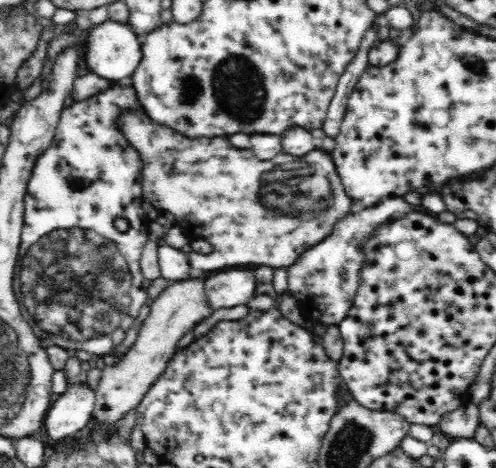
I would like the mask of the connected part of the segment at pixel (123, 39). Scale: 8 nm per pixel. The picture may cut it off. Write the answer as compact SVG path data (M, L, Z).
M110 19L92 25L88 30L88 37L84 45L85 52L83 56L87 66L86 71L112 81L130 77L130 74L136 70L136 66L140 64L142 58L138 35L132 31L132 27L129 24L114 22Z

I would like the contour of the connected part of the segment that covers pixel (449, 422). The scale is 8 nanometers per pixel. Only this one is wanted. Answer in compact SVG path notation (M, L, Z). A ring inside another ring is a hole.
M470 402L465 407L460 406L460 408L444 414L440 422L435 425L435 429L451 440L473 438L476 428L480 424L479 405Z

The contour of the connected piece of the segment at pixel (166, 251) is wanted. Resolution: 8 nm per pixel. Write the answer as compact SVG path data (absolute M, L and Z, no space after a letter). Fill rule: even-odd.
M166 244L159 245L157 250L160 276L170 282L184 281L192 278L188 255Z

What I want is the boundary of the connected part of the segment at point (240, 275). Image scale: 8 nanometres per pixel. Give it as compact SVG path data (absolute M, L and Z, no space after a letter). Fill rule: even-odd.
M227 268L204 278L206 304L211 312L246 305L254 297L256 279L251 268Z

